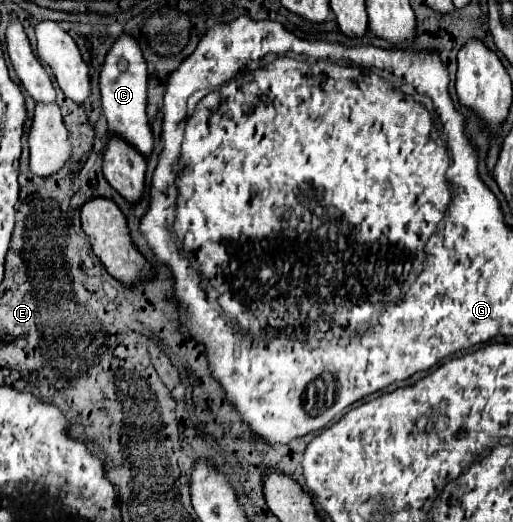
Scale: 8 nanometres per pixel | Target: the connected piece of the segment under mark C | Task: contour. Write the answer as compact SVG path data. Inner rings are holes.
M121 35L113 43L101 69L99 87L101 87L101 107L109 123L109 133L121 137L125 143L135 147L145 159L149 159L153 153L155 139L147 117L147 63L141 55L139 43L133 37Z

